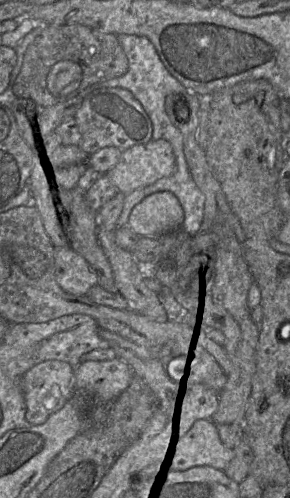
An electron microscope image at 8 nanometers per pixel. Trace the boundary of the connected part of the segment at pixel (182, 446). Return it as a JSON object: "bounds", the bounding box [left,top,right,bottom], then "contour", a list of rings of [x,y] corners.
{"bounds":[171,420,234,471],"contour":[[[200,420],[193,435],[173,445],[171,451],[174,464],[181,470],[210,466],[224,471],[234,457],[234,449],[223,445],[219,437],[218,425],[212,420]]]}

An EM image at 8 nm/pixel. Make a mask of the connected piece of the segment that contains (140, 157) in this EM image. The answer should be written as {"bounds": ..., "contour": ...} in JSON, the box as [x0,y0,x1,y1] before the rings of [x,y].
{"bounds":[106,139,175,194],"contour":[[[159,139],[123,150],[117,165],[106,174],[119,192],[129,194],[172,175],[175,168],[171,143]]]}

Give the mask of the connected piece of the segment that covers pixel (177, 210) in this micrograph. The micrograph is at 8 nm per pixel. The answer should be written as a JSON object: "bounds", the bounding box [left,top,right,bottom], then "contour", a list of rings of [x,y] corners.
{"bounds":[127,191,184,236],"contour":[[[170,191],[155,192],[132,209],[127,225],[139,236],[161,236],[182,228],[184,211]]]}

